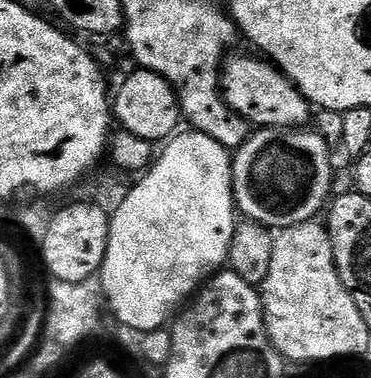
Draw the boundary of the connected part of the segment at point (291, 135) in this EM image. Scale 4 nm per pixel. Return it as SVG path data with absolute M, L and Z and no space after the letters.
M263 126L255 129L240 149L233 151L234 205L241 213L242 210L246 213L243 215L249 221L279 231L296 224L313 222L321 210L323 213L332 192L336 165L330 159L330 146L326 143L325 136L310 129Z

